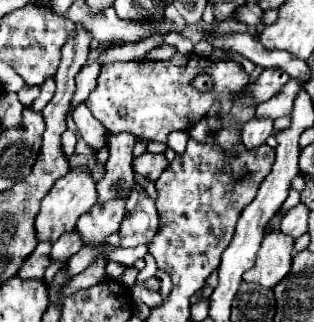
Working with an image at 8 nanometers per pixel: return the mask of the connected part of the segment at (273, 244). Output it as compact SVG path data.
M268 232L264 244L256 254L252 270L244 272L244 282L252 282L264 288L274 288L290 270L294 240L282 232Z

